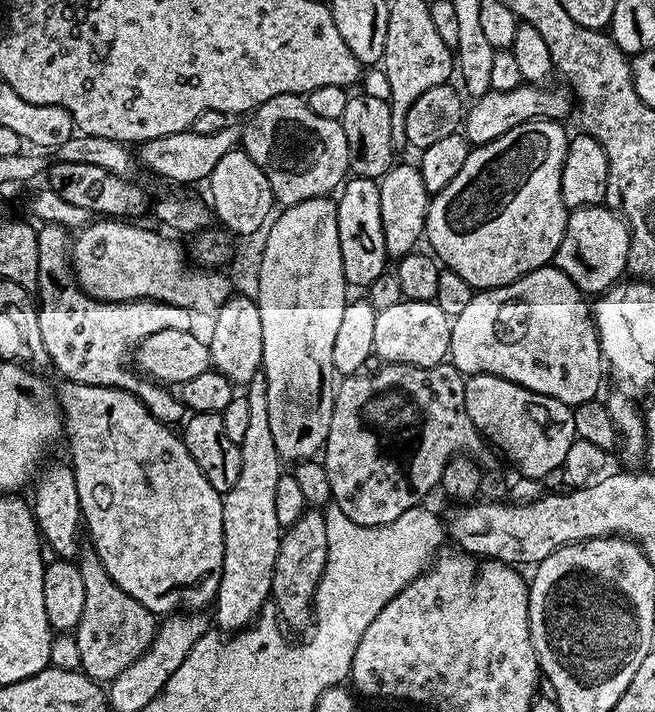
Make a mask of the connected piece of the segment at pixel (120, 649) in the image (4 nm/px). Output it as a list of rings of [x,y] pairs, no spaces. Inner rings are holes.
[[[94,550],[87,551],[81,551],[78,556],[82,583],[86,590],[86,602],[82,606],[82,618],[74,630],[78,642],[78,655],[82,658],[79,671],[90,677],[91,680],[110,682],[118,674],[122,674],[122,670],[126,670],[126,666],[134,663],[147,650],[150,642],[156,637],[158,620],[150,609],[142,606],[142,602],[130,598],[130,594],[126,594],[126,590],[122,590],[122,586],[118,586],[114,582],[114,578],[110,578],[110,574],[106,574],[106,566],[102,566],[102,562]]]

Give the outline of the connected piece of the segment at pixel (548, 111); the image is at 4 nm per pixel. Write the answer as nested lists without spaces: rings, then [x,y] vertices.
[[[522,83],[514,90],[505,92],[488,92],[471,101],[464,113],[462,131],[468,137],[469,144],[479,146],[494,142],[494,138],[502,138],[506,130],[514,130],[514,126],[522,126],[527,120],[563,121],[563,116],[573,115],[574,96],[567,87],[548,88],[544,84]]]

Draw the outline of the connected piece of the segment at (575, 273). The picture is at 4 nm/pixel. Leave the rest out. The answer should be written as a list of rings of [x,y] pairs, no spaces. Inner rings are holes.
[[[608,206],[571,209],[562,234],[562,242],[558,246],[554,257],[554,267],[562,270],[562,274],[566,274],[566,278],[570,278],[570,282],[574,282],[574,286],[578,286],[580,291],[585,294],[607,292],[613,284],[623,277],[620,275],[625,275],[628,267],[628,251],[630,250],[632,233],[628,231],[628,221],[624,219],[623,215],[616,213],[615,216],[611,211],[615,212]]]

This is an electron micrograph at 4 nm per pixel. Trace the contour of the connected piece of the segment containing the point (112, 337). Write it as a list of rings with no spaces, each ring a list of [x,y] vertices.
[[[45,223],[37,231],[37,242],[38,327],[42,329],[42,346],[46,346],[51,367],[56,367],[64,380],[121,388],[134,394],[138,402],[150,402],[156,410],[179,409],[179,395],[171,387],[157,384],[137,372],[135,367],[130,366],[130,353],[158,330],[191,329],[193,313],[182,306],[170,306],[160,300],[126,300],[119,304],[95,300],[73,283],[69,233],[57,224]]]

